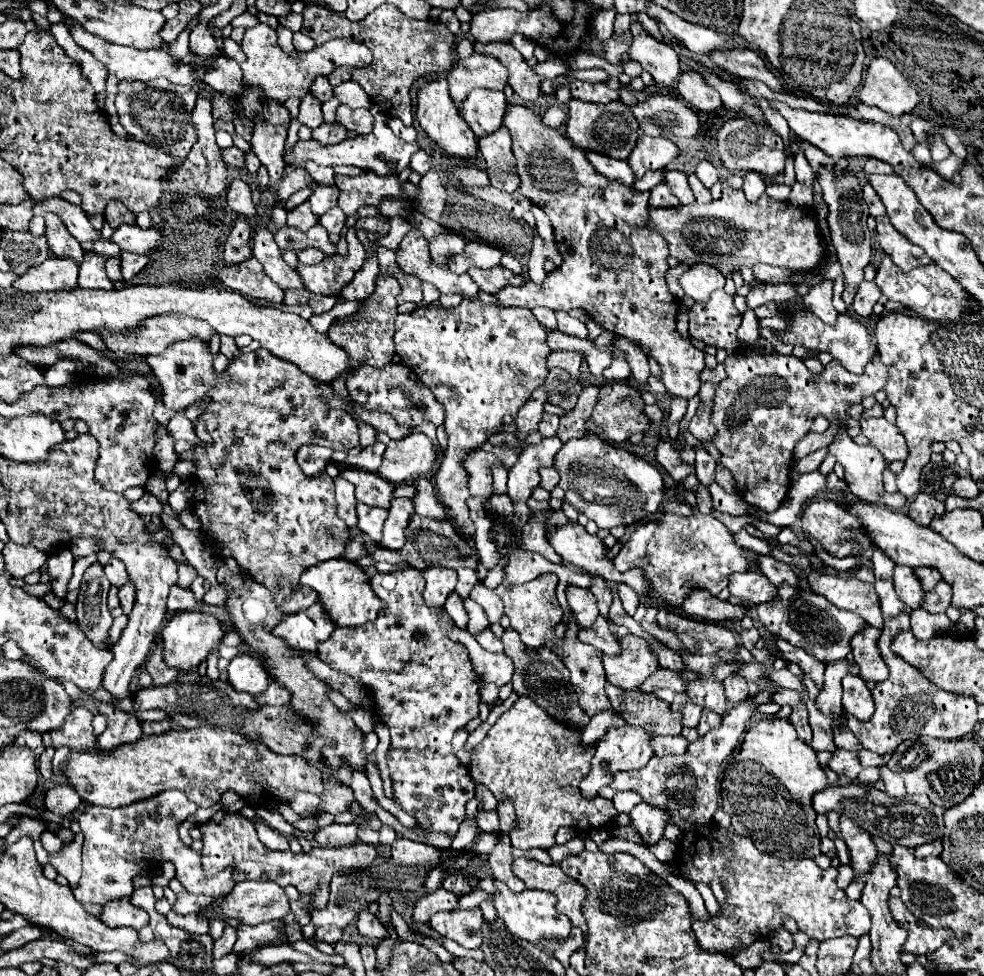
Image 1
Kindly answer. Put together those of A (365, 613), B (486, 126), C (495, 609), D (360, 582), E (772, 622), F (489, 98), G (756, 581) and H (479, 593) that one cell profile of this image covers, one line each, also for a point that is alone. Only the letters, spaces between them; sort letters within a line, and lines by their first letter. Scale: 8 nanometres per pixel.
A D
B F
C H
E
G

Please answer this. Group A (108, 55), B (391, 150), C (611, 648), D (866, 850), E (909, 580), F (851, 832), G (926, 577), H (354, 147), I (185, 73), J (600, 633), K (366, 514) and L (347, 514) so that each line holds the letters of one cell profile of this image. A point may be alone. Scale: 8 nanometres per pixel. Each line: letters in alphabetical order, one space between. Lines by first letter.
A I
B H
C J
D F
E
G
K
L

